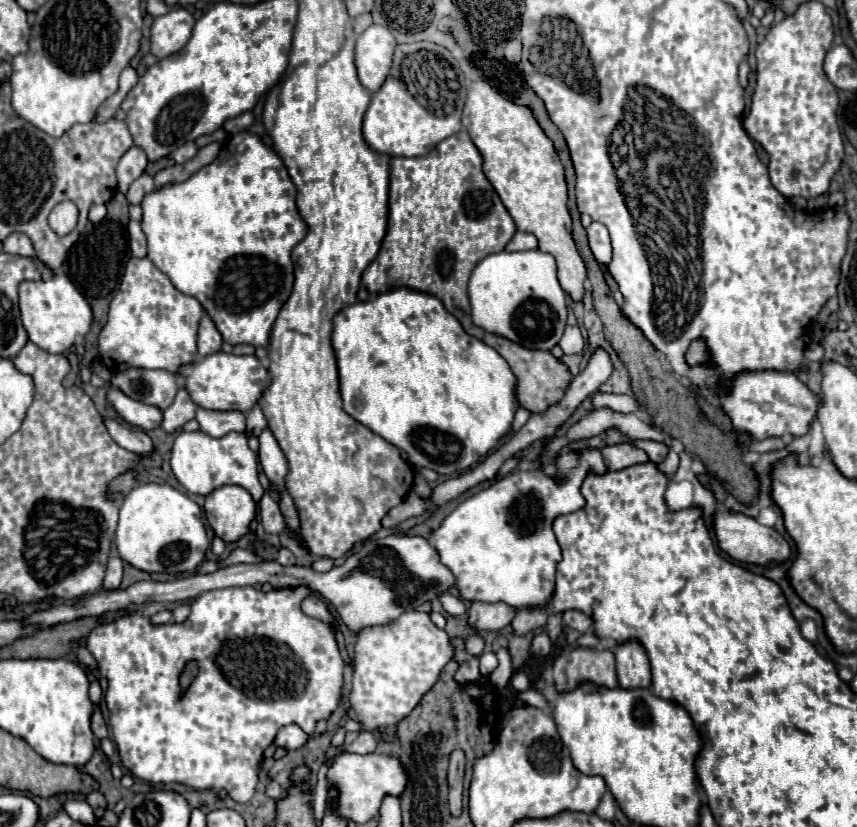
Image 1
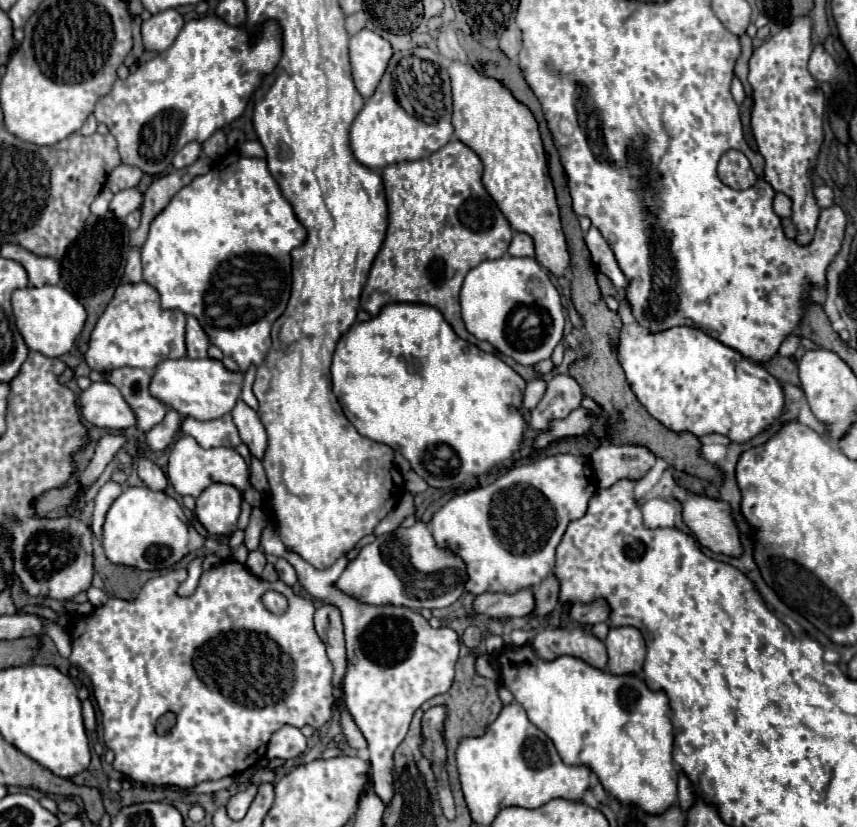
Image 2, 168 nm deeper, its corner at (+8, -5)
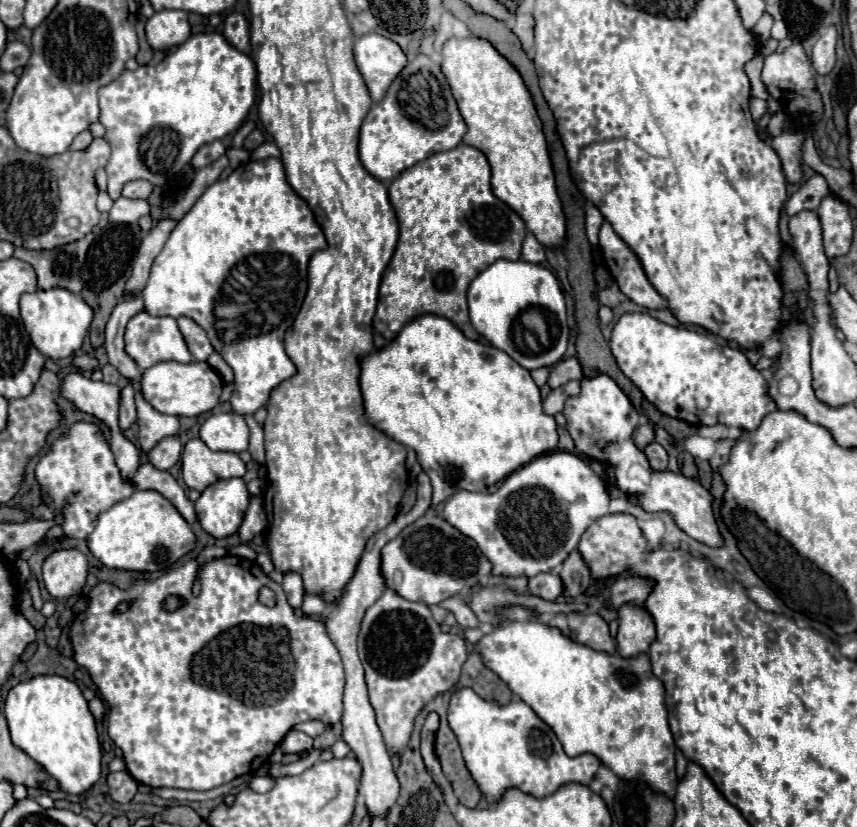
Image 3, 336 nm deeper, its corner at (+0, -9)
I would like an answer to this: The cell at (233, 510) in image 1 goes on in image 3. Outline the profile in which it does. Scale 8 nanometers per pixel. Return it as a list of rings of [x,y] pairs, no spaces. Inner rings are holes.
[[[228,479],[206,487],[194,503],[196,517],[212,537],[228,537],[238,531],[246,515],[250,495],[242,479]]]

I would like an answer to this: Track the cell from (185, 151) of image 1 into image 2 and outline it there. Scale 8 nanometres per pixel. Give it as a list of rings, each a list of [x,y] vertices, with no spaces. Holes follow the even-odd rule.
[[[198,141],[188,143],[184,149],[180,149],[180,151],[176,153],[176,157],[174,157],[174,167],[176,167],[176,169],[182,169],[182,167],[192,165],[192,163],[200,157],[200,153],[202,153],[202,143],[198,143]]]

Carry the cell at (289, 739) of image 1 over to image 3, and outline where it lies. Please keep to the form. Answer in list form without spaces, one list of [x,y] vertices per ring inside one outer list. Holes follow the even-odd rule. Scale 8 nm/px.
[[[292,729],[292,731],[284,737],[284,741],[280,743],[280,749],[282,749],[282,753],[296,753],[296,755],[306,753],[306,751],[312,751],[312,737],[308,737],[308,735],[302,733],[302,731]]]

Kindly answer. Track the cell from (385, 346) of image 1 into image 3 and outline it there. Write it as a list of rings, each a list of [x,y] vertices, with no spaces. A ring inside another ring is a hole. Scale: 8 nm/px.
[[[420,315],[416,319],[412,319],[410,323],[406,323],[400,333],[396,335],[396,339],[388,345],[384,345],[382,349],[376,349],[364,357],[358,359],[360,363],[360,391],[362,391],[362,421],[370,423],[372,427],[380,429],[382,433],[386,433],[390,439],[410,447],[416,451],[418,463],[422,465],[424,473],[430,477],[432,481],[432,507],[436,507],[438,503],[450,499],[452,495],[456,495],[458,491],[480,491],[484,487],[490,487],[494,483],[498,483],[500,479],[508,477],[508,473],[520,469],[522,465],[530,463],[534,457],[548,453],[556,447],[558,443],[558,433],[556,433],[556,421],[550,415],[544,415],[542,411],[542,399],[540,399],[540,389],[536,387],[536,383],[530,377],[530,371],[526,371],[524,367],[520,367],[510,355],[504,355],[504,351],[492,347],[490,345],[482,345],[478,341],[472,341],[468,337],[464,337],[464,333],[448,319],[438,317],[438,315]]]

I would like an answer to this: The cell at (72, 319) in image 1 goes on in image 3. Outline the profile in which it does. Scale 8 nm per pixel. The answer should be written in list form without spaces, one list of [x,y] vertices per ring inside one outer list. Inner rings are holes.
[[[60,287],[48,291],[24,293],[20,299],[20,313],[34,347],[50,359],[64,359],[74,355],[82,347],[82,341],[94,319],[92,307],[88,307],[82,297]]]

